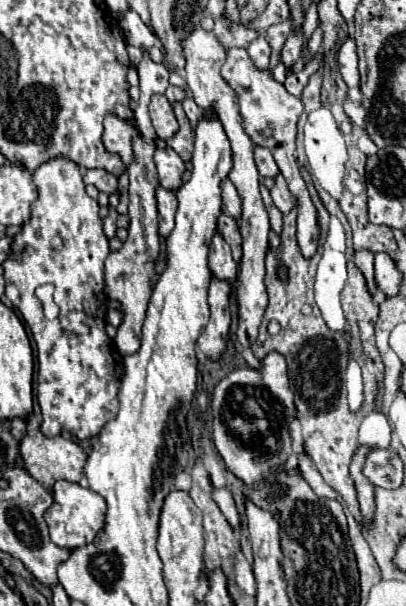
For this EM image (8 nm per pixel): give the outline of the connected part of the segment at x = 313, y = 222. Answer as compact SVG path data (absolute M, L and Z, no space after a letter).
M230 48L228 58L222 66L222 76L226 82L238 92L240 96L240 114L244 118L244 130L252 138L254 144L268 148L274 154L274 160L280 168L280 174L286 178L290 192L298 200L298 246L306 258L314 256L318 248L318 220L316 220L316 208L310 200L310 194L306 190L306 184L300 176L298 162L294 158L296 152L296 122L302 112L300 98L294 98L286 92L282 84L278 84L268 70L258 70L252 60L246 54L246 48Z

